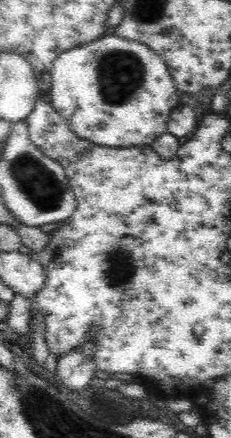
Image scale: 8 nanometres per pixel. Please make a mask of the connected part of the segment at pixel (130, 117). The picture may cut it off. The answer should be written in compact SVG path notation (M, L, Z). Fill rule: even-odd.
M116 34L100 36L62 52L48 73L52 77L52 87L46 96L48 103L62 115L70 131L99 146L152 147L154 140L167 132L170 113L180 102L174 79L160 56L149 46Z

